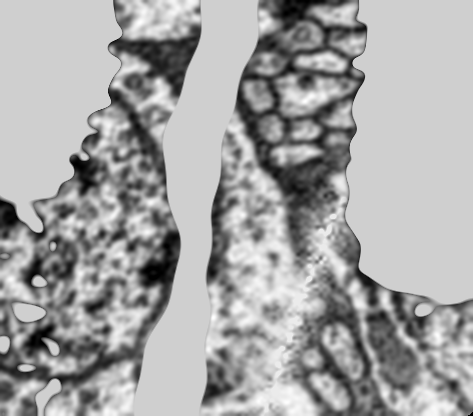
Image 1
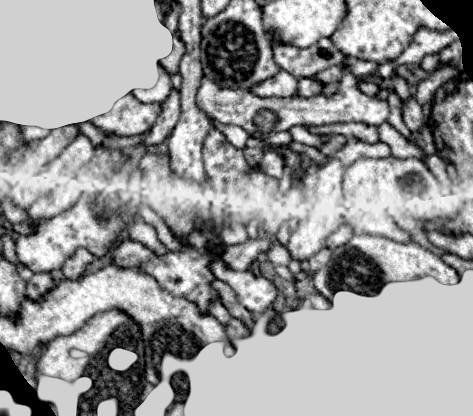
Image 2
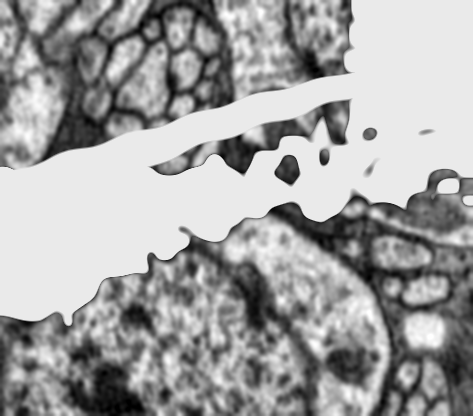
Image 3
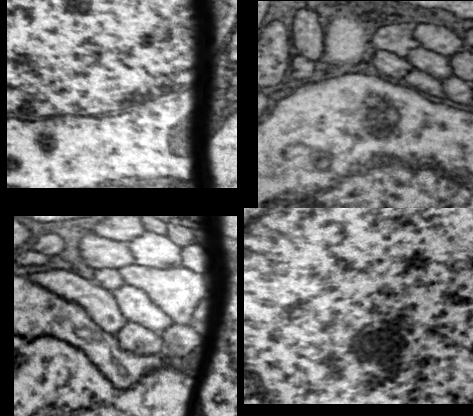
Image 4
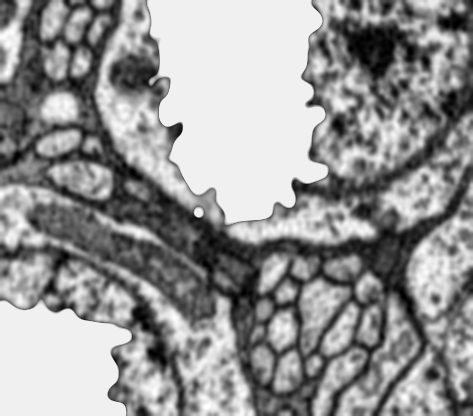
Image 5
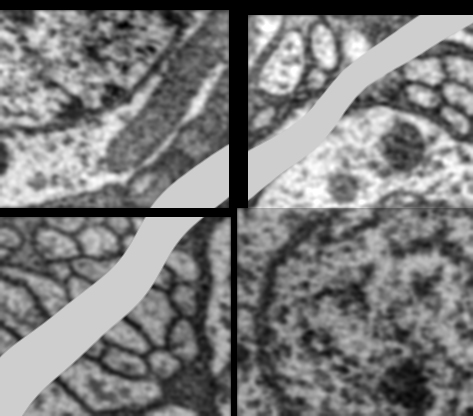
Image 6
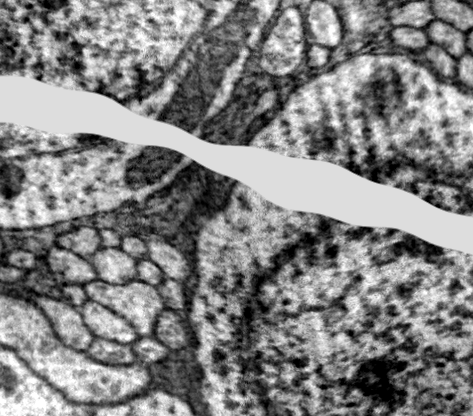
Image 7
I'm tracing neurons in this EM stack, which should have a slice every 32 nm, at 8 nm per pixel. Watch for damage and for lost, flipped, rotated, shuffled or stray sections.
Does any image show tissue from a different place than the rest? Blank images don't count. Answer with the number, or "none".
2

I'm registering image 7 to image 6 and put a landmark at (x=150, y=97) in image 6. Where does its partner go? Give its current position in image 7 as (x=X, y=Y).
(x=178, y=88)

